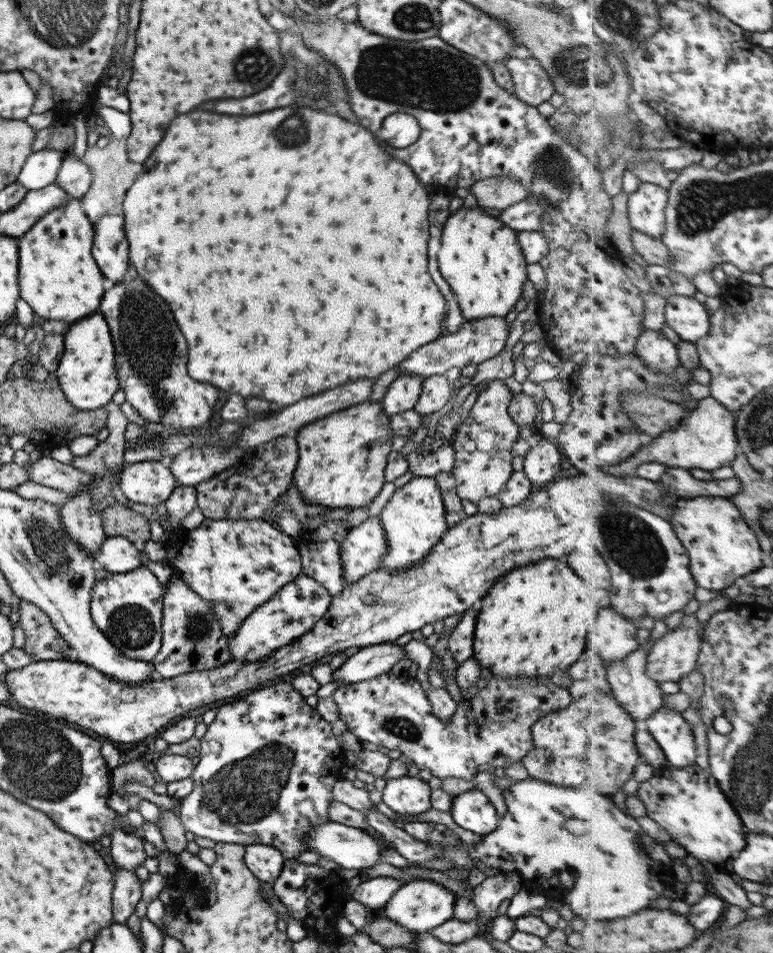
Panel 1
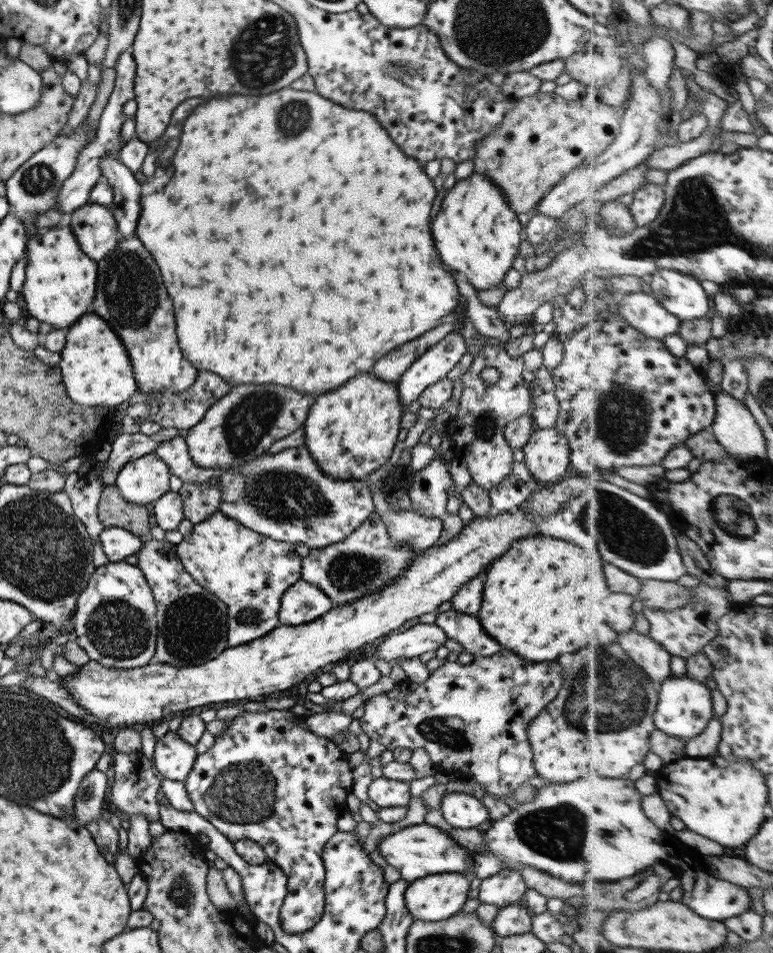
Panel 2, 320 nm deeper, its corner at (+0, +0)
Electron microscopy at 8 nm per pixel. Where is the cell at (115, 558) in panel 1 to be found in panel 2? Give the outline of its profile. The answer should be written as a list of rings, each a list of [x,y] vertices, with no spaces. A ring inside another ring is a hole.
[[[109,527],[102,528],[98,535],[98,542],[109,563],[115,563],[124,561],[128,556],[135,555],[142,544],[142,539],[133,536],[123,528]]]

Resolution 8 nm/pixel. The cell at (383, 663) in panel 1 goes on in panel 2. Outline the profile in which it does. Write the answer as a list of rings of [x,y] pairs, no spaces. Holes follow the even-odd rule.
[[[416,623],[412,628],[404,632],[395,632],[387,635],[373,653],[373,657],[394,664],[395,659],[408,659],[418,657],[423,652],[437,650],[444,646],[446,636],[443,630],[435,623]]]

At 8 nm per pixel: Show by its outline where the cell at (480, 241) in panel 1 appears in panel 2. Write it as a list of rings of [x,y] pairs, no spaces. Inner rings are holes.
[[[471,173],[467,178],[456,179],[453,188],[441,200],[441,208],[433,218],[431,236],[433,246],[441,262],[453,270],[464,274],[467,282],[477,291],[491,289],[502,284],[505,272],[511,268],[512,260],[518,256],[519,241],[523,238],[523,229],[517,221],[517,214],[511,210],[505,195],[481,173]]]

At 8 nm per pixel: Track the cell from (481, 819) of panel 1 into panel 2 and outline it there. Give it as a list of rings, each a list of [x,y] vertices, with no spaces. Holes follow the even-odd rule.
[[[462,792],[445,793],[438,809],[445,822],[453,828],[470,829],[489,820],[485,806]]]

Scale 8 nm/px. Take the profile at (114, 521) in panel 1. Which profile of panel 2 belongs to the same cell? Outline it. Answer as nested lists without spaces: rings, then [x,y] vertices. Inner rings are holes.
[[[114,484],[102,488],[97,517],[102,528],[123,528],[141,539],[150,535],[146,506],[133,504],[121,498]]]

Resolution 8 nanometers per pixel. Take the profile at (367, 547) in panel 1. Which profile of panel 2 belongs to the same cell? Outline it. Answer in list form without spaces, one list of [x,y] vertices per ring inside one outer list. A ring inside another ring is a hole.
[[[369,482],[366,483],[370,491],[373,511],[377,512],[381,522],[385,525],[389,540],[410,546],[416,552],[435,545],[441,533],[439,519],[425,518],[425,516],[419,516],[413,511],[399,510],[393,513],[389,505],[385,503],[383,489],[369,484]]]

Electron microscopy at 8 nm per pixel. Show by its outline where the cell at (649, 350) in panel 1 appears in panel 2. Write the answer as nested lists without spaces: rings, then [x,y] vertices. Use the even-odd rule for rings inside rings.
[[[652,293],[626,294],[620,297],[618,307],[625,320],[645,336],[663,340],[680,331],[682,320],[665,309]]]

